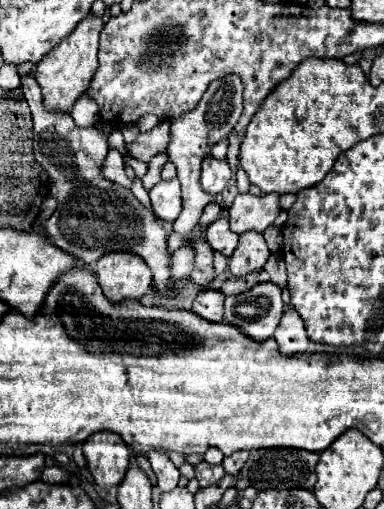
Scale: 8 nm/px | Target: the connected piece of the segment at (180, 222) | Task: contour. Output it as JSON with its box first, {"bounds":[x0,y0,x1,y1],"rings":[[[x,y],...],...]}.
{"bounds":[168,74,244,284],"rings":[[[228,74],[224,78],[218,78],[208,86],[204,96],[200,98],[200,104],[196,104],[194,110],[190,110],[170,122],[168,154],[170,154],[170,162],[178,170],[178,180],[182,184],[182,214],[174,222],[174,232],[186,236],[186,244],[172,254],[172,280],[176,280],[176,284],[190,278],[192,256],[194,256],[192,246],[190,246],[194,240],[192,230],[198,224],[198,218],[200,218],[204,206],[214,200],[214,196],[204,194],[204,190],[200,188],[200,160],[204,160],[204,156],[210,154],[210,148],[214,142],[230,136],[232,128],[236,126],[236,122],[244,110],[242,92],[244,92],[244,84],[242,84],[240,76]]]}

